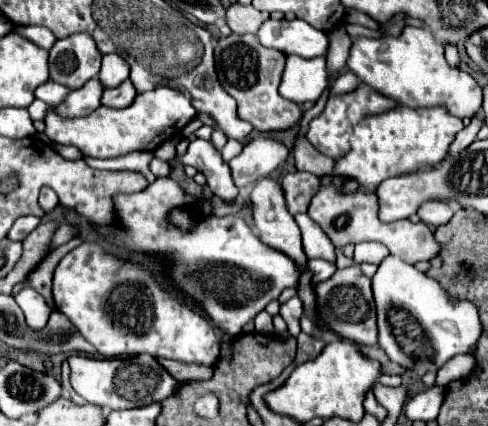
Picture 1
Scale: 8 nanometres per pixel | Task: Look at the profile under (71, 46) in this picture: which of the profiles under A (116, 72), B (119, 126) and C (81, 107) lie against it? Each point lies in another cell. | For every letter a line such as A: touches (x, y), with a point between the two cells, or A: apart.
A: touches (101, 65)
B: touches (60, 84)
C: touches (84, 84)

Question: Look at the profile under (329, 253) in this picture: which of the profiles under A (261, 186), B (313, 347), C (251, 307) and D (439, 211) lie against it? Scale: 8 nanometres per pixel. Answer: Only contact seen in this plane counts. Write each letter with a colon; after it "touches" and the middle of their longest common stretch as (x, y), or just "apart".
A: touches (301, 237)
B: apart
C: touches (322, 258)
D: apart

